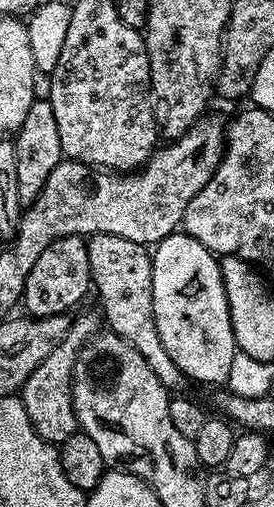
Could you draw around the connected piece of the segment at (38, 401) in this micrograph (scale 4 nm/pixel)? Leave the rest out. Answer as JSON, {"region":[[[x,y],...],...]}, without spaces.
{"region":[[[93,309],[75,314],[70,331],[66,331],[66,339],[62,339],[62,343],[58,343],[58,347],[54,347],[54,351],[50,351],[50,355],[46,355],[46,359],[42,359],[38,367],[34,367],[34,375],[26,379],[24,388],[18,394],[20,402],[26,407],[26,413],[30,415],[30,423],[34,431],[38,431],[43,441],[48,441],[57,447],[66,439],[70,439],[70,435],[78,432],[76,412],[72,402],[72,376],[80,349],[102,329],[101,314]]]}

